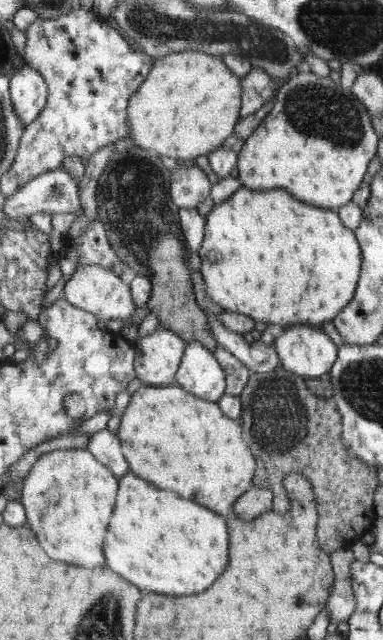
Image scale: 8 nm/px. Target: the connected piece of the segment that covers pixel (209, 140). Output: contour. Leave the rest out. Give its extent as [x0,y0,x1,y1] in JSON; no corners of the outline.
[128,50,242,161]

